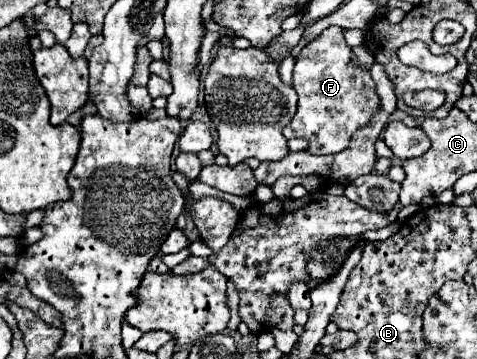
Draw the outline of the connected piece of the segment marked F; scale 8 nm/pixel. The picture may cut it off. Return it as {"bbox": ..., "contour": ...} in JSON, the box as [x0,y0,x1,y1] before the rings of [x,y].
{"bbox":[283,25,381,155],"contour":[[[333,25],[325,29],[315,41],[303,47],[293,69],[293,87],[299,95],[299,105],[283,129],[285,137],[301,137],[309,143],[311,155],[333,155],[349,145],[351,135],[371,123],[381,109],[375,81],[367,67],[353,63],[353,49],[343,37],[343,29]]]}

